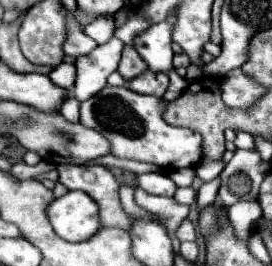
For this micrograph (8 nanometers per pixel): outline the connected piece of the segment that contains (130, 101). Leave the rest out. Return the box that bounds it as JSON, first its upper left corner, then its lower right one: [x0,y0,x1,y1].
[81,87,201,169]

